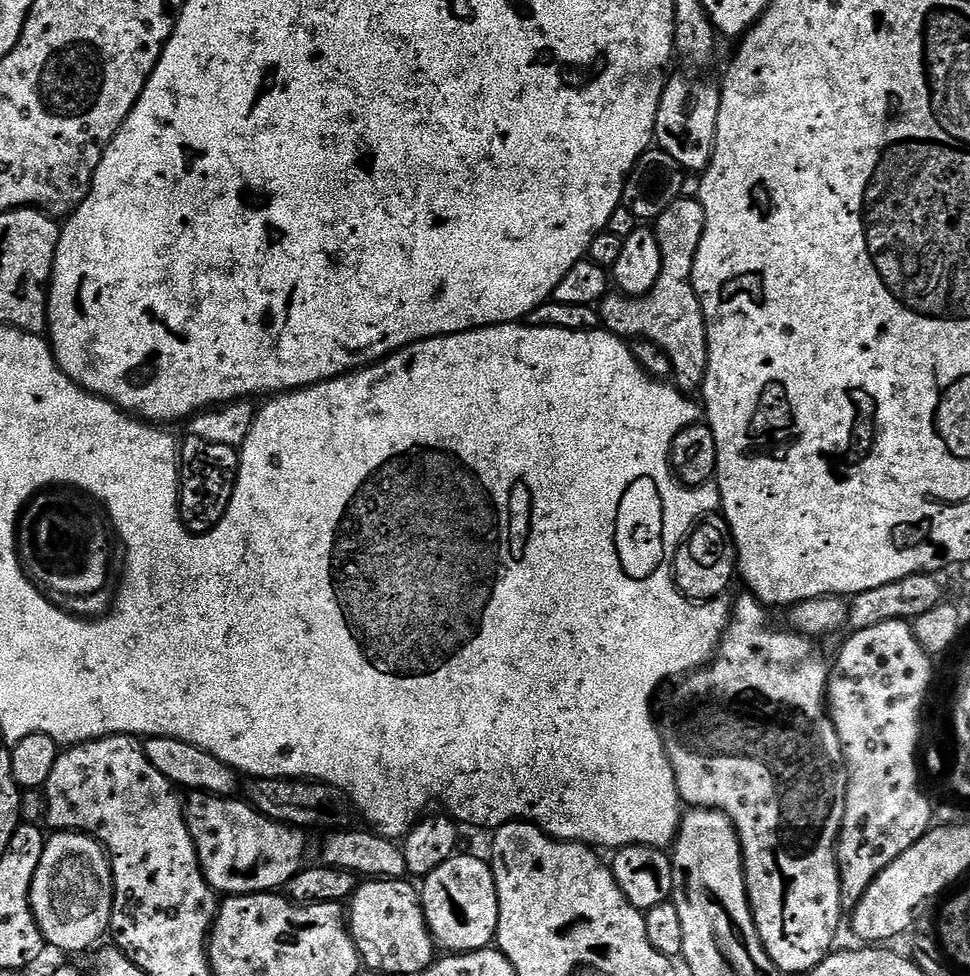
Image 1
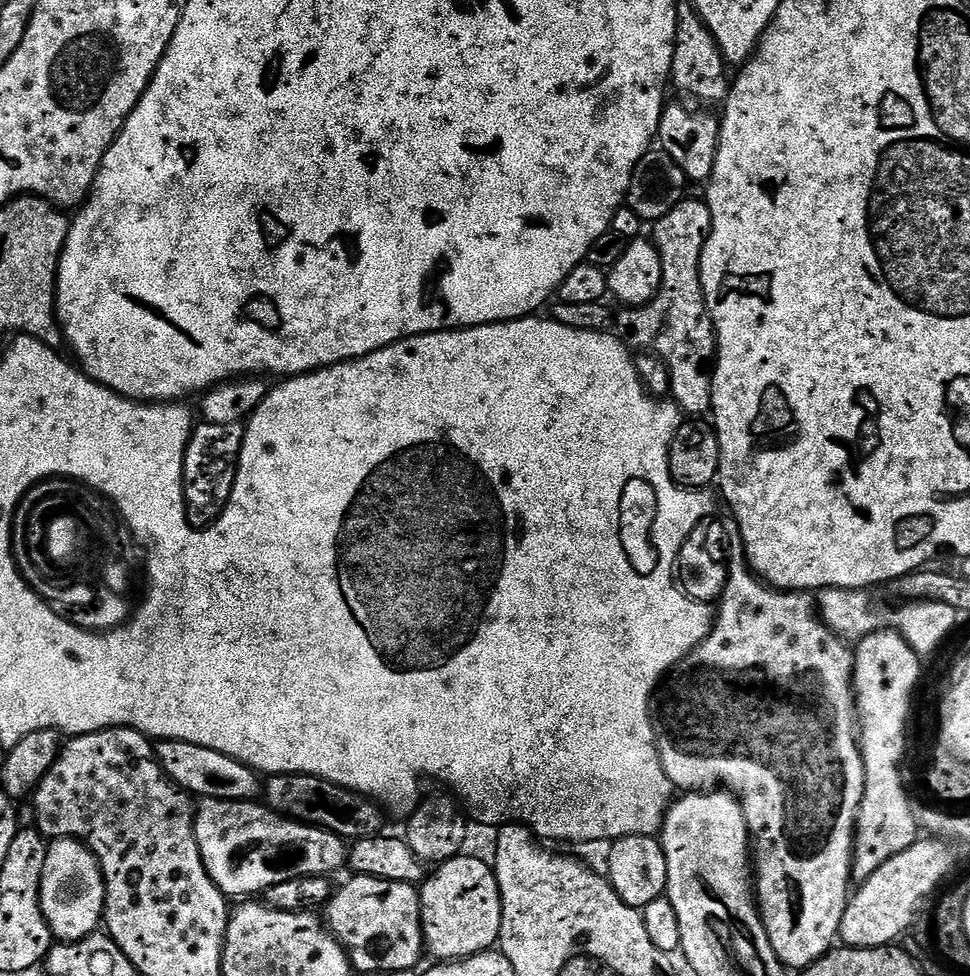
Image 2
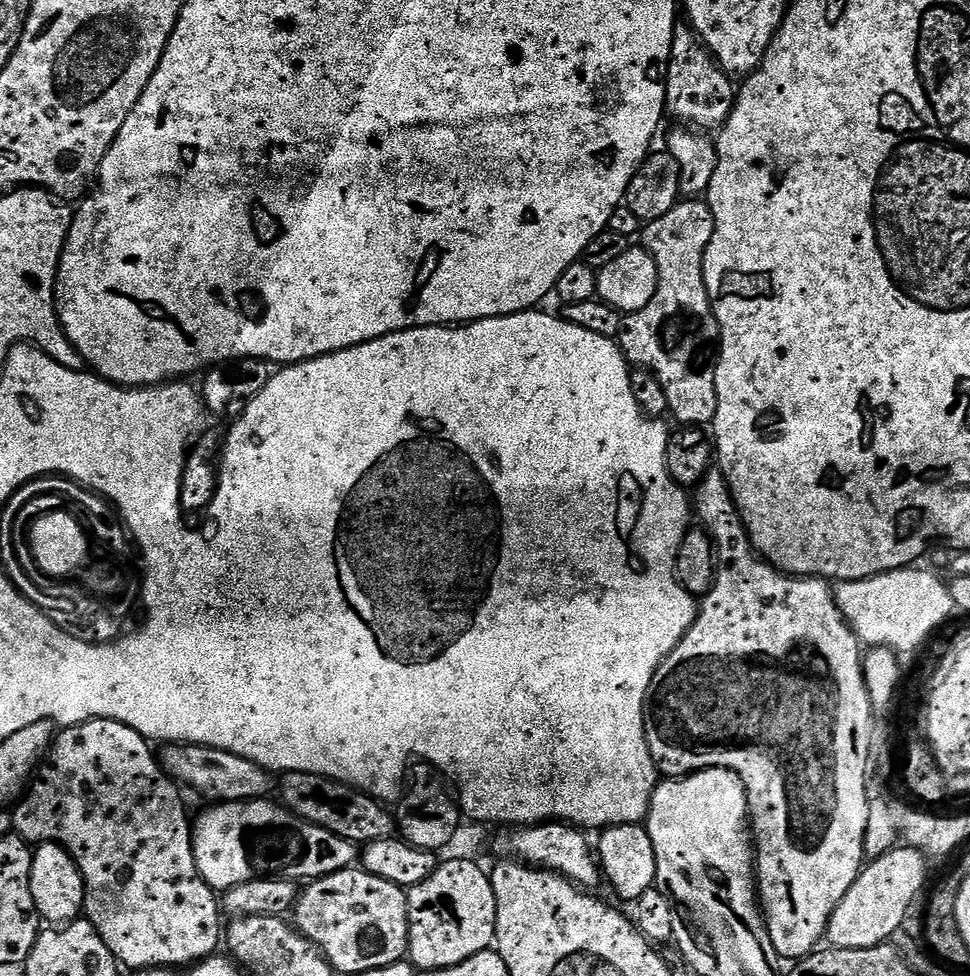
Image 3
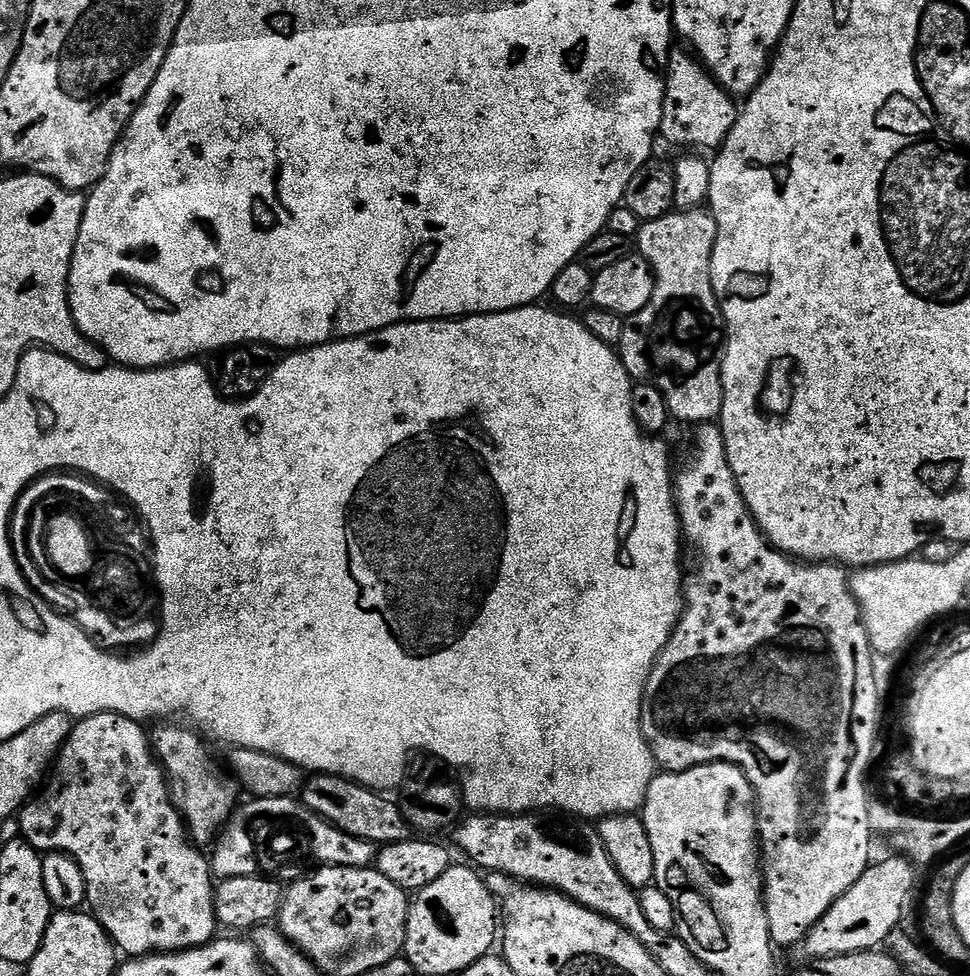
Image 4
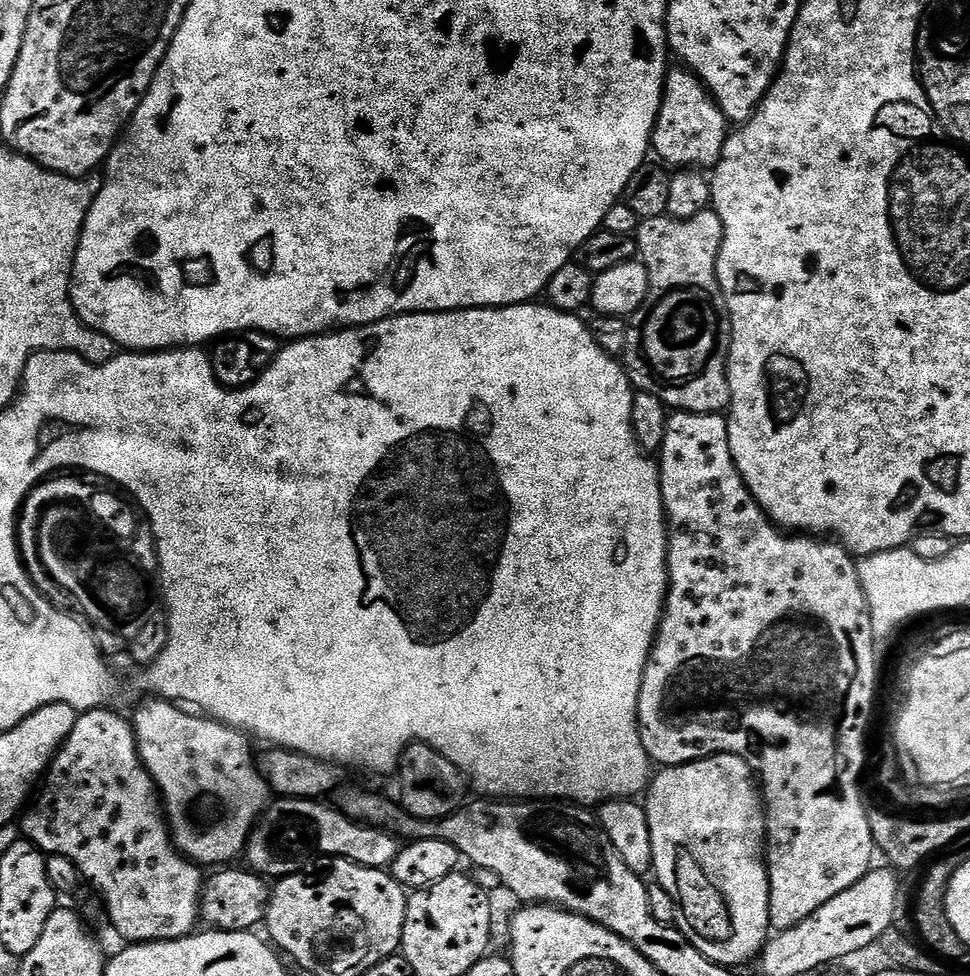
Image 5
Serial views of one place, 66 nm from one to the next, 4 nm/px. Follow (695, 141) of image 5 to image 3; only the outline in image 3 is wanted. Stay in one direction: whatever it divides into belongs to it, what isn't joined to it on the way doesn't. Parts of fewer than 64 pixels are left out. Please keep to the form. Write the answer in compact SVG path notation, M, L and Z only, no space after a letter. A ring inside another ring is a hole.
M678 26L670 46L668 72L664 76L664 106L677 125L689 130L719 130L730 118L736 105L738 88L733 77L720 69L712 51L691 26Z

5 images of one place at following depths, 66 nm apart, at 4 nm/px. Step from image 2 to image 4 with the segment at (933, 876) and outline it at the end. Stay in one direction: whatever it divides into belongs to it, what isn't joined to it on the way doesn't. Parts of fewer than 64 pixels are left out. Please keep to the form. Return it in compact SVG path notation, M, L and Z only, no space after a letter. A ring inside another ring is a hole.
M892 854L889 860L869 866L862 878L858 878L858 882L854 882L854 886L850 886L834 906L830 906L828 913L804 937L802 949L805 957L841 956L879 949L884 939L901 923L904 907L908 904L908 891L916 880L915 871L912 861L899 854Z

